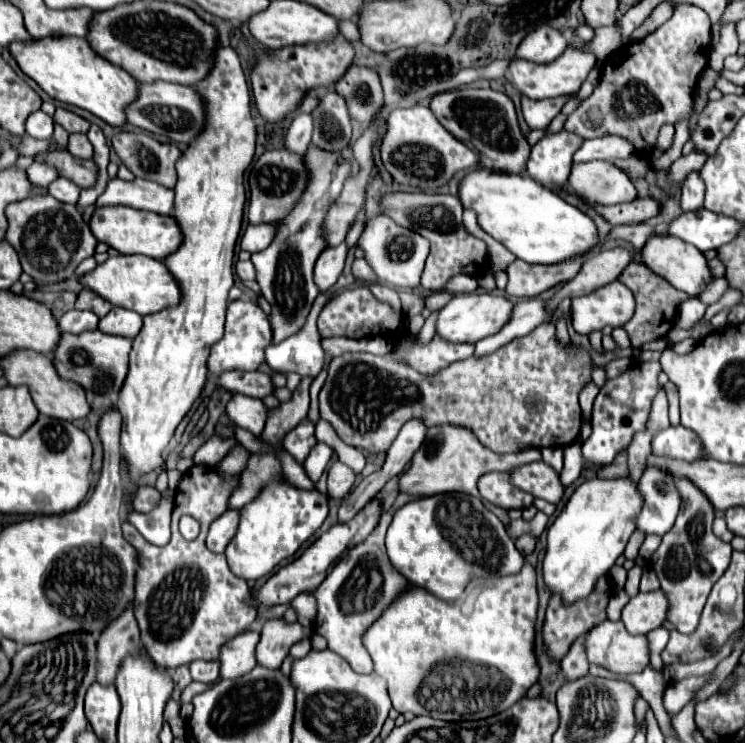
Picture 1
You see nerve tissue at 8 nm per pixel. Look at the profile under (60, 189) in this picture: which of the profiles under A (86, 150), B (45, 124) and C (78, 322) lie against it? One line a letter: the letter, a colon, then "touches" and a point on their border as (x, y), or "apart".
A: apart
B: apart
C: apart

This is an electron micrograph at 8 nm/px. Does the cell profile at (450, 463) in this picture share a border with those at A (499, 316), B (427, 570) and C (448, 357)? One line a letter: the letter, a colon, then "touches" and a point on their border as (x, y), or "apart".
A: apart
B: touches (444, 492)
C: apart

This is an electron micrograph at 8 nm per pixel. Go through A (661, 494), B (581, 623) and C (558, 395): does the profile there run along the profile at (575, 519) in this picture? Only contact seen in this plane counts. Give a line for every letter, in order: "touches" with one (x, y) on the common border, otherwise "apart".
A: touches (641, 506)
B: touches (578, 600)
C: apart

